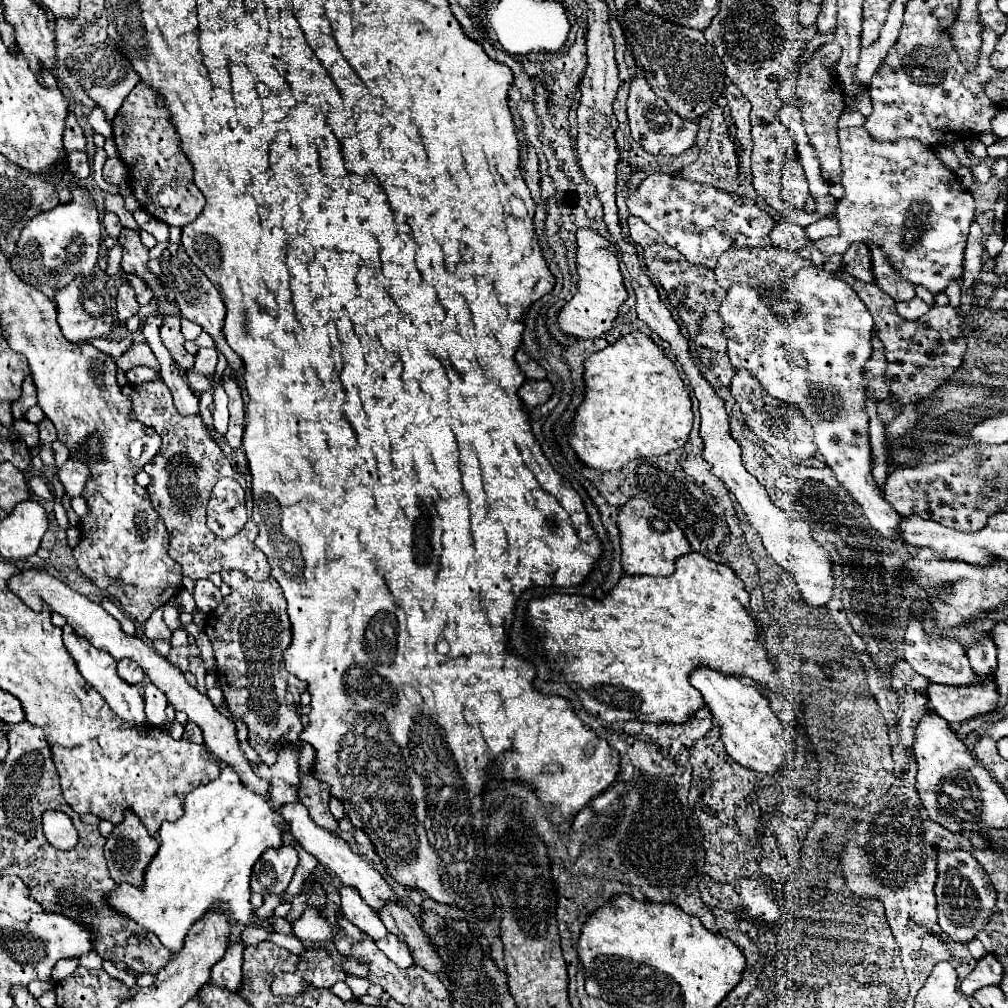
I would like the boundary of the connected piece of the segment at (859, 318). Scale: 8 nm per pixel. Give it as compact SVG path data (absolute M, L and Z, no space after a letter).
M806 267L792 283L792 297L802 305L802 311L792 321L780 321L770 307L762 301L758 291L742 285L734 285L728 289L720 315L724 319L724 337L728 341L728 357L736 369L750 369L754 377L762 383L768 395L794 403L802 409L804 417L814 427L816 445L826 461L826 465L834 471L838 483L852 495L852 499L864 509L870 525L880 531L884 537L892 541L900 541L898 523L900 515L890 507L884 499L882 489L876 485L872 477L872 455L868 441L868 413L864 405L864 389L862 389L862 365L870 359L872 345L872 317L868 309L858 301L848 283L836 279L836 273L826 273L818 267Z

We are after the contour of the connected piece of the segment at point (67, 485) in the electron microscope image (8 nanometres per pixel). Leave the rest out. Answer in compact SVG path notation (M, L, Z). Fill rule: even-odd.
M68 459L56 473L58 481L64 487L64 495L68 497L78 497L90 477L90 469L86 469L86 465L78 459Z

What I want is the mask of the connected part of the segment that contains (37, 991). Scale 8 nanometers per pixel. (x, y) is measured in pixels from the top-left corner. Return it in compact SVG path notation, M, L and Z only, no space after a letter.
M30 981L30 985L28 985L28 991L30 991L30 995L34 997L34 999L38 999L44 991L48 991L48 989L54 989L54 985L52 983L48 983L48 981Z

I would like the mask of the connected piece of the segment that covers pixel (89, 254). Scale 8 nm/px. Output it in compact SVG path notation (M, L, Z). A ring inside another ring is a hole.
M70 185L72 201L38 213L20 233L18 247L10 259L12 271L24 281L40 289L51 300L62 285L68 285L78 273L92 273L100 249L100 221L94 201L82 187Z

